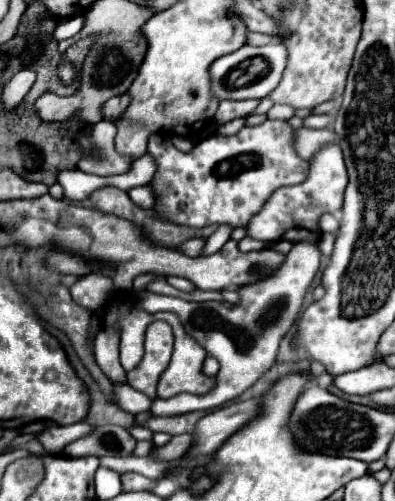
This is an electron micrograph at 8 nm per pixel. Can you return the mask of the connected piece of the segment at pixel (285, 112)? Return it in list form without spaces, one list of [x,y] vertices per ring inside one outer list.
[[[274,105],[266,115],[268,119],[290,119],[294,115],[294,109],[286,105]]]

